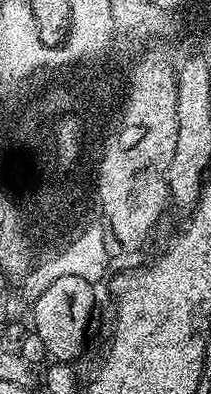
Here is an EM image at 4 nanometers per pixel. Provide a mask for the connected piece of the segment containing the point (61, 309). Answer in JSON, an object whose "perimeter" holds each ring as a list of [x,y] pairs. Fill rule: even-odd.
{"perimeter":[[[61,276],[52,279],[48,284],[50,284],[47,288],[46,286],[41,290],[40,298],[36,301],[35,306],[35,326],[33,330],[38,334],[39,338],[45,345],[47,355],[50,359],[58,362],[66,362],[72,363],[75,361],[74,359],[84,350],[85,348],[85,340],[87,338],[87,330],[89,328],[89,320],[91,318],[91,314],[93,312],[93,306],[95,304],[95,292],[94,285],[87,280],[83,280],[81,276]]]}

